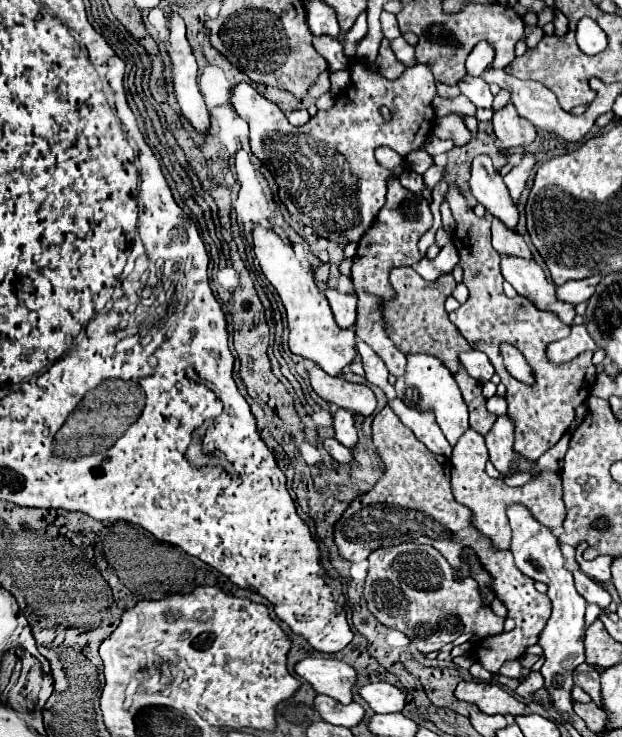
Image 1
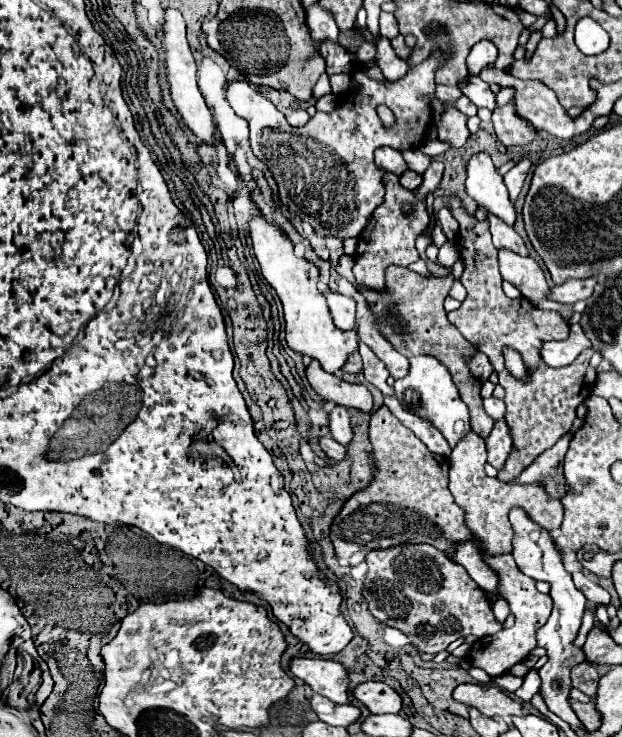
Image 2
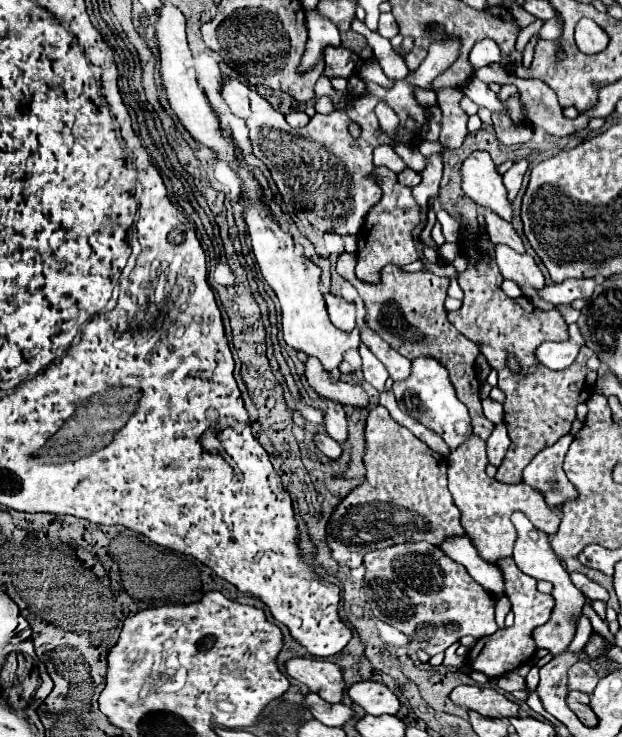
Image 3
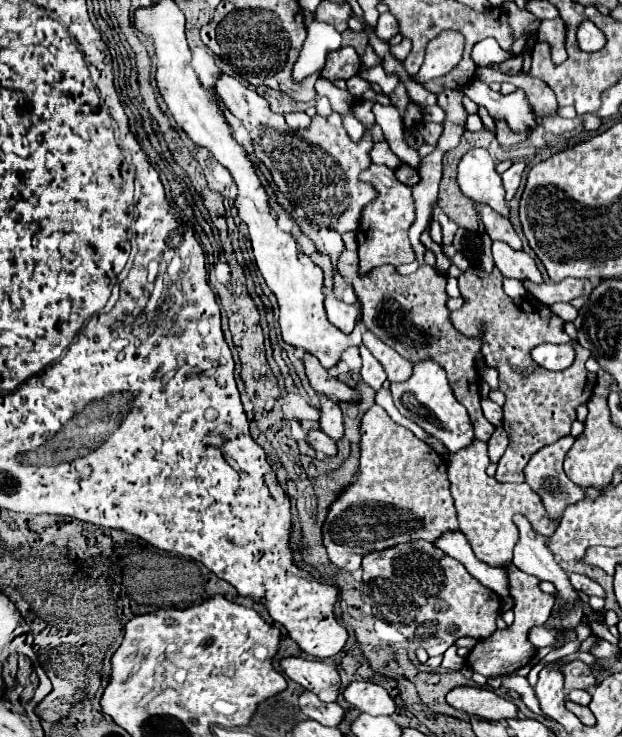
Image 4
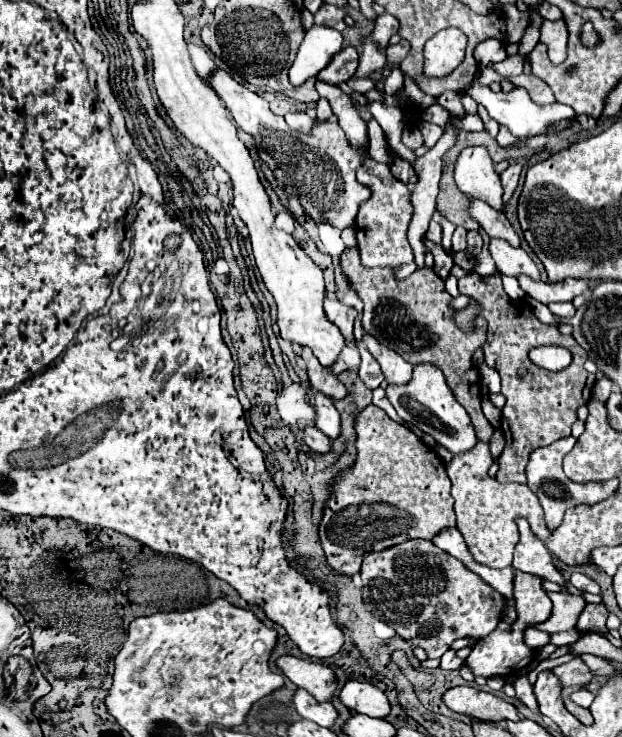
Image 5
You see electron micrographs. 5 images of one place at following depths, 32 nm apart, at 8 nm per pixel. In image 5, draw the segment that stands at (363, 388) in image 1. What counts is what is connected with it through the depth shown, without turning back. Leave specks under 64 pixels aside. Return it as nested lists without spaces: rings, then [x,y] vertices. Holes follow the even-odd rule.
[[[304,348],[302,352],[302,358],[306,362],[306,370],[308,370],[308,380],[310,380],[310,386],[322,394],[326,394],[328,398],[332,400],[342,400],[348,396],[348,390],[346,386],[324,366],[320,366],[318,358],[308,350]]]

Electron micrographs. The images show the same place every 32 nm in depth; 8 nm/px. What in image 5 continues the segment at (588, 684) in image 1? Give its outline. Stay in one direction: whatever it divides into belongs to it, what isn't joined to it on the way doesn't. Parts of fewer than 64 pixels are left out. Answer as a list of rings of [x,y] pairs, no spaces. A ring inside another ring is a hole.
[[[574,658],[574,660],[570,660],[570,662],[562,664],[562,666],[556,666],[556,668],[552,668],[552,672],[560,676],[560,680],[562,680],[562,684],[566,688],[570,688],[570,686],[584,688],[594,678],[590,668],[580,658]]]

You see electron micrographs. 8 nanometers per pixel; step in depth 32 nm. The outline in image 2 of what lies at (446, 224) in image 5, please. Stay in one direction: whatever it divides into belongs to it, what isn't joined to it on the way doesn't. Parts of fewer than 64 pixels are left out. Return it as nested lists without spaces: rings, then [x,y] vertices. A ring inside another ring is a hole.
[[[442,204],[440,212],[438,212],[438,218],[440,218],[440,226],[442,226],[442,230],[446,232],[448,240],[456,242],[456,234],[458,234],[458,222],[456,222],[456,218],[452,216],[452,212],[450,212],[450,208],[448,208],[446,204]]]

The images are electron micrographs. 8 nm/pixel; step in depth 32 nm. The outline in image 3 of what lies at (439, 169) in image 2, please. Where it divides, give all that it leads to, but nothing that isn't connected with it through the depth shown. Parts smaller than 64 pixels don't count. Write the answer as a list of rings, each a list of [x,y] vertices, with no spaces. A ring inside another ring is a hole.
[[[434,154],[428,158],[428,166],[422,172],[422,182],[416,188],[412,188],[416,202],[420,202],[420,206],[424,210],[424,218],[428,212],[428,200],[438,194],[440,178],[442,178],[442,158],[440,158],[440,154]]]

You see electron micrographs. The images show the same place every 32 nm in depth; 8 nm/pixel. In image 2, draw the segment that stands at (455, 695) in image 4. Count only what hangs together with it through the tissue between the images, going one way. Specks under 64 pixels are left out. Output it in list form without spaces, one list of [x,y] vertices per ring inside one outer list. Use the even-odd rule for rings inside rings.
[[[458,684],[454,698],[478,708],[486,716],[522,716],[522,702],[492,684]]]

